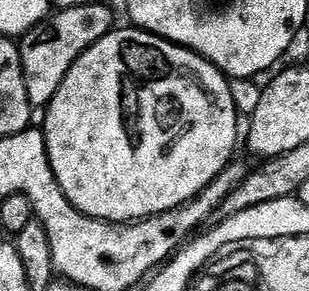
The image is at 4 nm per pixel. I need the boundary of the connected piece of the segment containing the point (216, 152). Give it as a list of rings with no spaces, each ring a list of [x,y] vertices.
[[[114,28],[102,40],[95,42],[66,72],[66,80],[54,92],[54,100],[43,111],[44,139],[46,152],[50,156],[50,168],[54,168],[54,176],[66,192],[66,200],[91,218],[100,218],[103,222],[139,222],[142,218],[153,218],[156,214],[166,212],[170,208],[178,208],[183,202],[197,198],[200,193],[214,181],[233,161],[232,153],[236,150],[236,98],[232,95],[229,79],[212,62],[208,62],[200,54],[187,50],[184,46],[175,46],[165,38],[151,34],[145,30]]]

